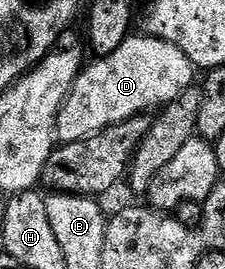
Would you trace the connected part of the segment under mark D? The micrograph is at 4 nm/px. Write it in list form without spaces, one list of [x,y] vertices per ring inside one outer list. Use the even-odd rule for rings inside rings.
[[[131,34],[113,55],[94,62],[83,68],[60,111],[60,145],[81,142],[109,126],[150,113],[150,108],[162,109],[196,83],[197,69],[190,58],[157,36]]]

